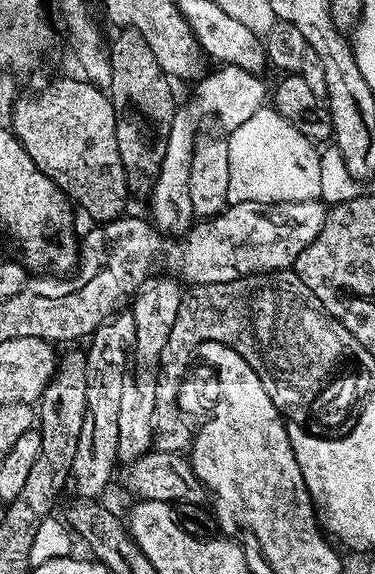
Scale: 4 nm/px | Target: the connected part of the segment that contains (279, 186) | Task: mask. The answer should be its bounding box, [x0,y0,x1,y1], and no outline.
[226,107,320,205]

